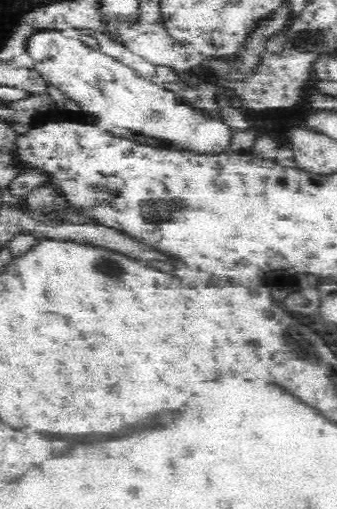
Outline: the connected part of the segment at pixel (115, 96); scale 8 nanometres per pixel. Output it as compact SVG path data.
M58 31L37 32L34 37L30 37L25 53L25 60L34 67L44 82L50 83L50 90L59 101L67 103L72 109L80 107L91 118L96 117L96 119L110 121L114 127L128 129L135 137L144 135L148 139L154 139L156 145L174 147L178 151L188 151L194 155L214 157L214 155L226 153L232 146L235 130L231 127L224 125L220 120L208 114L200 115L198 109L182 101L174 93L155 85L149 78L140 76L135 69L124 65L121 61L87 47L73 34Z

